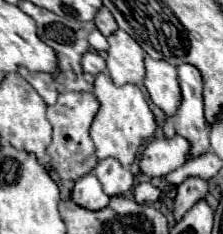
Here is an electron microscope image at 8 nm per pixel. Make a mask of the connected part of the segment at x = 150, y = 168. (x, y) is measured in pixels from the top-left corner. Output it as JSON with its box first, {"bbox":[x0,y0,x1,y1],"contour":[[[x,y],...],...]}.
{"bbox":[141,137,191,177],"contour":[[[161,137],[153,139],[141,157],[141,171],[149,177],[165,177],[169,171],[175,171],[189,161],[191,145],[185,137]]]}

